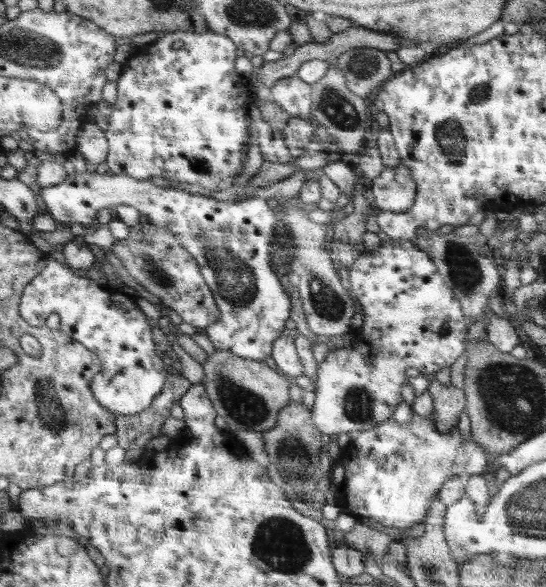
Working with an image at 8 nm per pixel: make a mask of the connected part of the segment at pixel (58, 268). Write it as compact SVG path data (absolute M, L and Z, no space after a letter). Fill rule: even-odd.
M51 257L48 267L25 290L20 312L31 325L37 327L45 326L45 320L49 319L49 315L57 312L62 318L61 330L81 342L87 349L97 353L103 367L101 373L93 380L92 389L100 403L111 413L117 413L120 417L148 412L157 397L165 391L171 377L170 367L165 363L161 353L157 352L157 341L153 339L153 325L149 323L149 317L131 296L109 293L89 276L81 277L72 266L68 267Z

